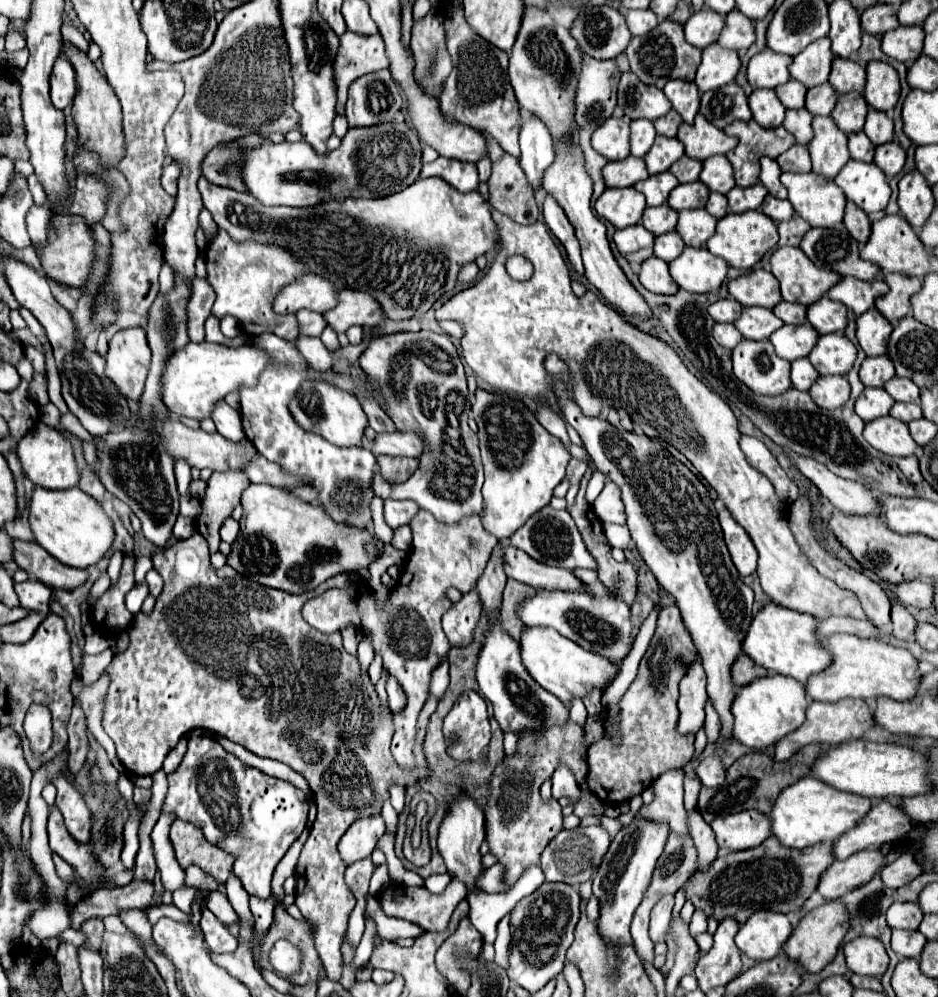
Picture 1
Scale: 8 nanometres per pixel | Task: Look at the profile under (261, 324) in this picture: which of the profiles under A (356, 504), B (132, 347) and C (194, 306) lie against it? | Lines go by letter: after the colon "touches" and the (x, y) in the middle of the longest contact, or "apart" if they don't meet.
A: touches (274, 334)
B: apart
C: touches (214, 293)

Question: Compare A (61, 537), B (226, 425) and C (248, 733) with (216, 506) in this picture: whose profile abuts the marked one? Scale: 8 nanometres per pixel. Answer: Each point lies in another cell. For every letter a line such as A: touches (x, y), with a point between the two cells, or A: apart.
A: apart
B: apart
C: touches (205, 540)

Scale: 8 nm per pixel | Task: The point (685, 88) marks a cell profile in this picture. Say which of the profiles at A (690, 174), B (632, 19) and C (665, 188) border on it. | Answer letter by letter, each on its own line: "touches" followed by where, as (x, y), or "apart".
A: apart
B: apart
C: apart

